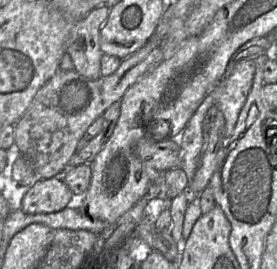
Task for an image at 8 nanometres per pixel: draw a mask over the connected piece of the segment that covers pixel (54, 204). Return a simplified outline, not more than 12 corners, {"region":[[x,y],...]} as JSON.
{"region":[[62,177],[37,178],[25,193],[27,214],[63,210],[77,198]]}

